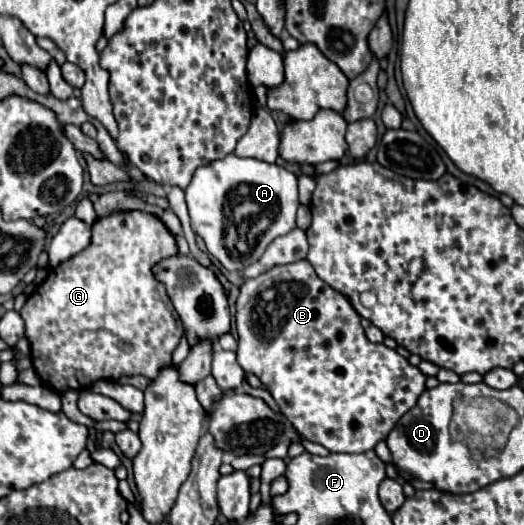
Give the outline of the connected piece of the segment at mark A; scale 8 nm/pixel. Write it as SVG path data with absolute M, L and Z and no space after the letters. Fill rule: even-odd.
M226 155L224 159L196 169L190 185L186 187L186 205L194 231L204 239L208 253L222 263L228 271L244 271L256 263L266 247L280 235L290 233L296 227L298 201L298 181L296 175L280 165L270 165L258 159L242 159L236 155Z

